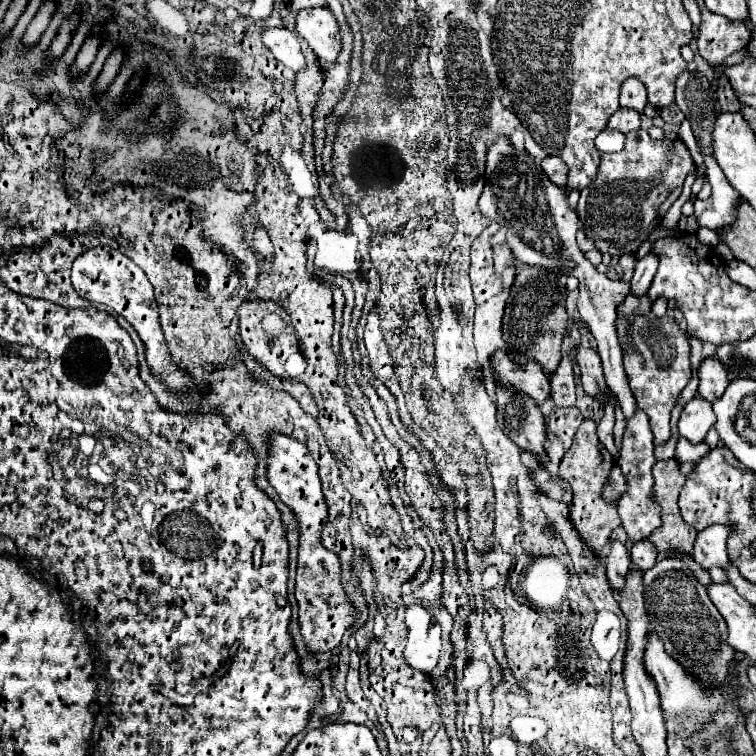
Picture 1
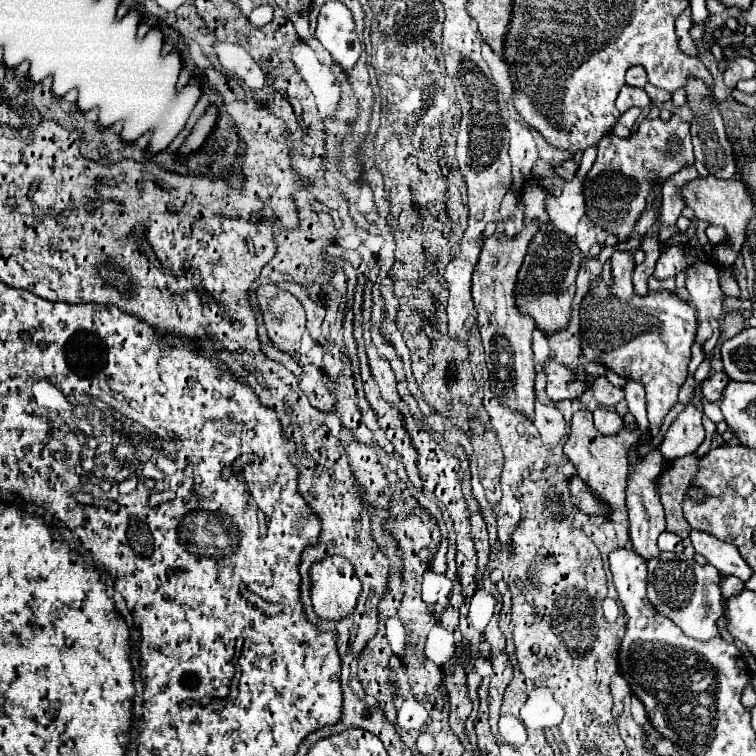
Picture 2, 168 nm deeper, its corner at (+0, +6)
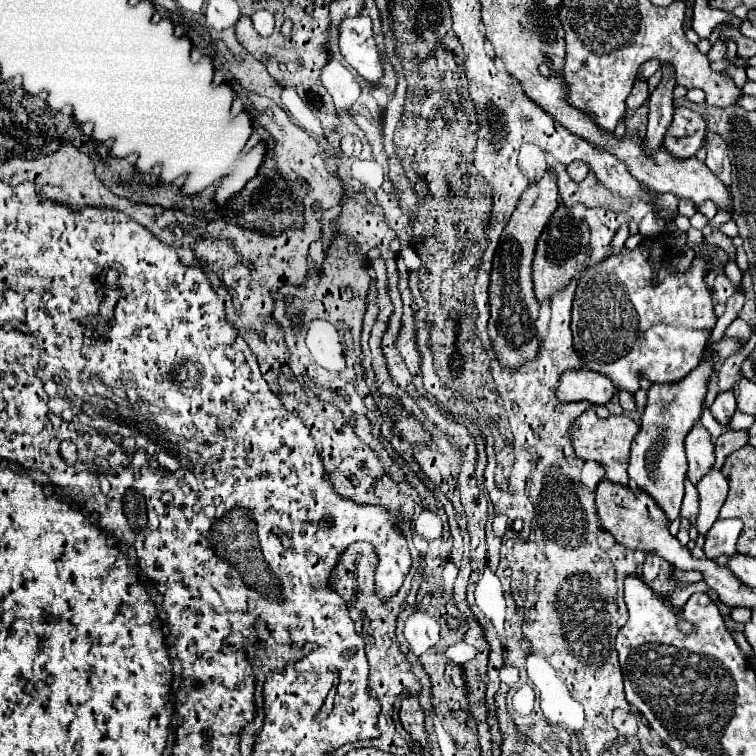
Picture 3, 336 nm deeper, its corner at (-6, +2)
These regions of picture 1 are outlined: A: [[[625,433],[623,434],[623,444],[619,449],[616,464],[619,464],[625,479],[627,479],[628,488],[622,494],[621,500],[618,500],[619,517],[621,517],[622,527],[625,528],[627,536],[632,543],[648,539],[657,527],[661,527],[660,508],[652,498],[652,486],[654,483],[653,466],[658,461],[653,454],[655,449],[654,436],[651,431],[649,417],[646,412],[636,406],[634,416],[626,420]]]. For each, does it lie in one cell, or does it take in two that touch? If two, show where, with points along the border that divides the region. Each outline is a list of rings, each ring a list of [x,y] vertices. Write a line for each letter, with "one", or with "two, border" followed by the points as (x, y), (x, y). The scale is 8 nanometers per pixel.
A: one

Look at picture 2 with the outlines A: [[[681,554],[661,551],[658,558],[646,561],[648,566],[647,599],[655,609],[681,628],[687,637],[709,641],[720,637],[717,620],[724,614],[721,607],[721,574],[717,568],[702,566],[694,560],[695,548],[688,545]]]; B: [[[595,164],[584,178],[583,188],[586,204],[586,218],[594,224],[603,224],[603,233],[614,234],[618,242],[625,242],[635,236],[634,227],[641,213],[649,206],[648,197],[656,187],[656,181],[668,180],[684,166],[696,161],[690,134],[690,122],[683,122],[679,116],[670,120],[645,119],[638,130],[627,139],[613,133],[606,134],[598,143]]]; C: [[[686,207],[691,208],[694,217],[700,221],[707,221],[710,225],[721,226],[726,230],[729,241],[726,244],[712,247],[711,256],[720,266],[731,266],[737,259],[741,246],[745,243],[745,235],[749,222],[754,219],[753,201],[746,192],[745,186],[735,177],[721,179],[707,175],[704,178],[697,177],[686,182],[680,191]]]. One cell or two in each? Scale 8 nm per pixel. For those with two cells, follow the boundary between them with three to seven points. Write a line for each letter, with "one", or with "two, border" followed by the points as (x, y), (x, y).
A: one
B: one
C: one

